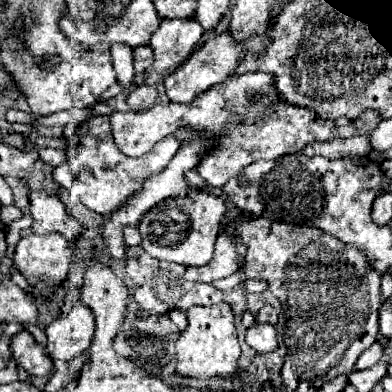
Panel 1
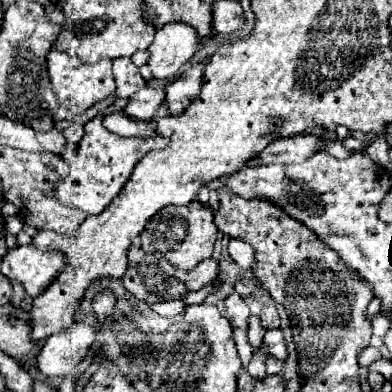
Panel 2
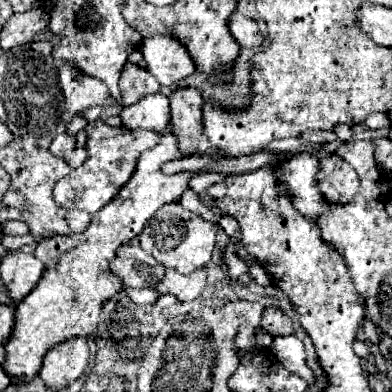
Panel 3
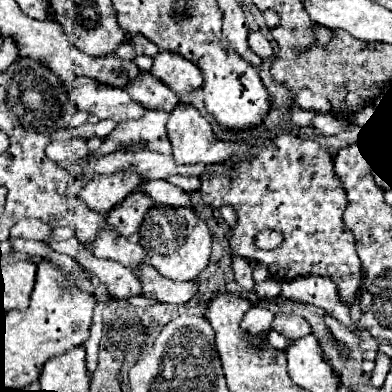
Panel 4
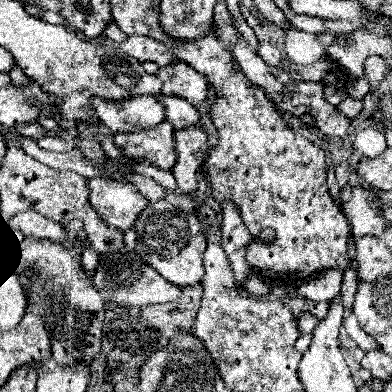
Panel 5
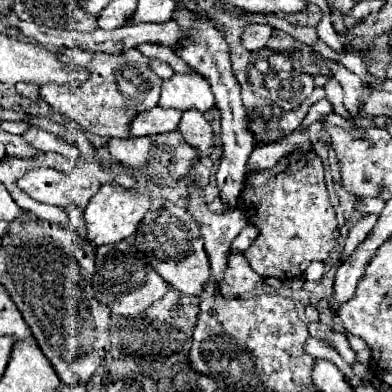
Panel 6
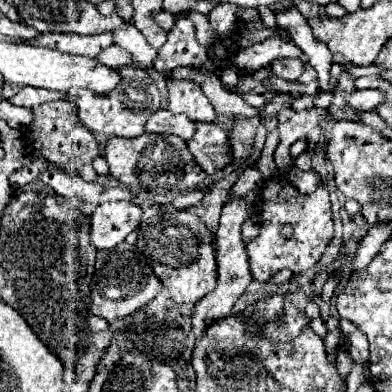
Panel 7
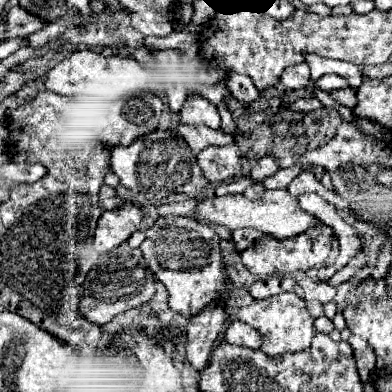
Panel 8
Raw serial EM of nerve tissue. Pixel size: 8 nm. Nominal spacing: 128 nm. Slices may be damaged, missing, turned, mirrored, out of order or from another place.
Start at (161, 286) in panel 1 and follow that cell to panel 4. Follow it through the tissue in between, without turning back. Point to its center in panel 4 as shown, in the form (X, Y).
(28, 103)

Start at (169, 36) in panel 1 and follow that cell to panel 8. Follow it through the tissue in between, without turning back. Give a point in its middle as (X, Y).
(197, 110)

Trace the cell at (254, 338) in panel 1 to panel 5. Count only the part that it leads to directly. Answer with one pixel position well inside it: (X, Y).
(324, 372)

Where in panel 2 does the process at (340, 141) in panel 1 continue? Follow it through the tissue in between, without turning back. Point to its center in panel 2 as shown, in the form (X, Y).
(301, 148)

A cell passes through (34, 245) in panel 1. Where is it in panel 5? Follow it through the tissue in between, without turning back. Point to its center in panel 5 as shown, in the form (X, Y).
(5, 301)

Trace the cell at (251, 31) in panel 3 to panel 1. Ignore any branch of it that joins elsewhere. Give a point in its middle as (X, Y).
(213, 6)

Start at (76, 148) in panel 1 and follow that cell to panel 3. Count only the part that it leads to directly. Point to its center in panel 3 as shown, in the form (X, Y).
(113, 153)

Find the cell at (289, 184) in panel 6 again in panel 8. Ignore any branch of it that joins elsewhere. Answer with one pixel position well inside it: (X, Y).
(267, 257)

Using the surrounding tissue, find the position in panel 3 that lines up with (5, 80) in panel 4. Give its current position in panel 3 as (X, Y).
(5, 80)

